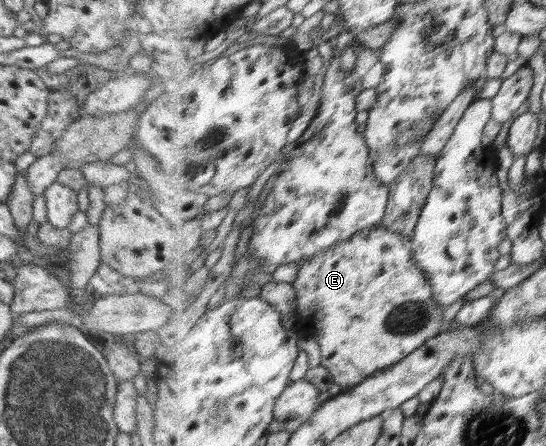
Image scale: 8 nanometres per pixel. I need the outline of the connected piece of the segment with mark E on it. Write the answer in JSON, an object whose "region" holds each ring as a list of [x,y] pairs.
{"region":[[[382,225],[376,228],[370,228],[360,231],[353,238],[346,242],[338,243],[337,246],[329,248],[326,253],[319,253],[315,258],[310,259],[302,266],[297,281],[293,285],[298,291],[297,313],[311,327],[312,337],[322,345],[323,363],[322,365],[329,368],[333,374],[335,383],[342,385],[346,389],[357,387],[360,383],[369,379],[372,375],[383,371],[387,367],[398,365],[405,358],[410,357],[414,351],[426,345],[430,339],[439,337],[449,324],[445,321],[445,308],[440,306],[434,298],[434,285],[428,280],[424,269],[415,260],[414,239],[403,235],[401,232],[385,229]]]}

